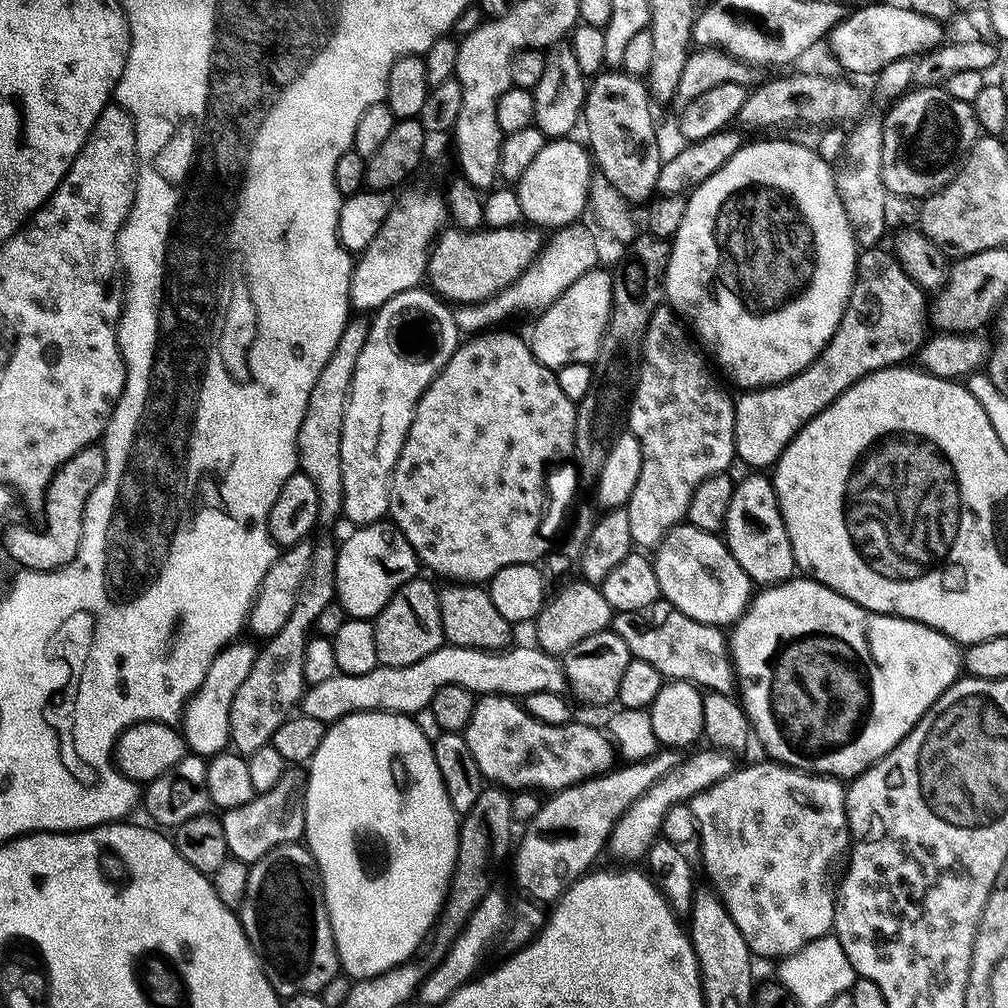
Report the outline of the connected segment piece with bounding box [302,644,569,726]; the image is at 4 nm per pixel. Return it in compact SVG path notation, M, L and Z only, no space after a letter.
M446 644L430 658L424 658L414 666L381 666L364 675L337 674L305 693L302 712L304 716L320 720L327 726L354 713L392 712L396 715L415 716L431 707L435 694L448 685L461 685L477 696L527 698L535 693L565 695L569 687L563 663L557 657L547 655L539 647L531 647L513 647L498 653Z

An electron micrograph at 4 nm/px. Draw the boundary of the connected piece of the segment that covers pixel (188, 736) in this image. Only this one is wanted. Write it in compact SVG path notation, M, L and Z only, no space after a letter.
M240 643L229 644L218 654L218 658L214 658L214 666L210 666L206 682L202 682L202 686L184 706L182 735L191 755L211 758L229 751L232 742L230 710L234 710L234 698L238 690L242 690L246 678L250 678L250 670L254 670L258 651L257 645Z

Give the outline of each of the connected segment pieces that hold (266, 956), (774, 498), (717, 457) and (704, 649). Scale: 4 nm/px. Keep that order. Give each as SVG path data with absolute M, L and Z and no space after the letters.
M303 843L282 846L249 867L248 889L239 918L250 946L256 951L256 957L264 967L270 986L274 986L274 990L285 1001L296 995L319 996L336 976L341 975L338 946L330 922L328 904L324 900L322 873L312 849Z
M748 474L737 483L734 498L730 502L728 523L726 525L726 543L734 554L738 566L756 586L775 586L787 584L797 575L794 558L794 546L790 534L784 525L784 515L780 513L780 503L775 483L764 474Z
M661 306L654 318L650 318L650 326L644 335L642 363L634 384L634 395L626 412L626 424L632 427L629 428L630 434L638 438L644 455L638 486L634 486L634 494L626 506L626 511L630 514L632 543L640 550L659 548L675 528L687 521L694 490L702 486L706 478L723 476L729 471L731 464L737 463L734 446L736 405L733 397L730 398L724 393L723 386L708 369L709 361L705 353L697 347L686 328L684 333L683 327L685 328L685 325L681 317L668 306Z
M663 598L646 610L617 613L613 617L612 630L626 642L633 659L654 666L663 679L684 680L717 694L733 695L737 689L735 665L725 631L695 622Z

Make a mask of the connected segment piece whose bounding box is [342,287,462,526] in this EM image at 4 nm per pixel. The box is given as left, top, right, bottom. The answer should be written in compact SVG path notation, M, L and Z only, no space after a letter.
M423 287L398 294L398 298L375 313L371 326L370 338L366 338L362 358L358 358L358 370L354 370L354 382L346 406L346 422L342 426L343 519L349 520L352 526L378 524L389 515L392 475L402 454L402 446L406 446L416 407L440 371L448 365L450 358L454 358L462 343L455 311L435 292Z

